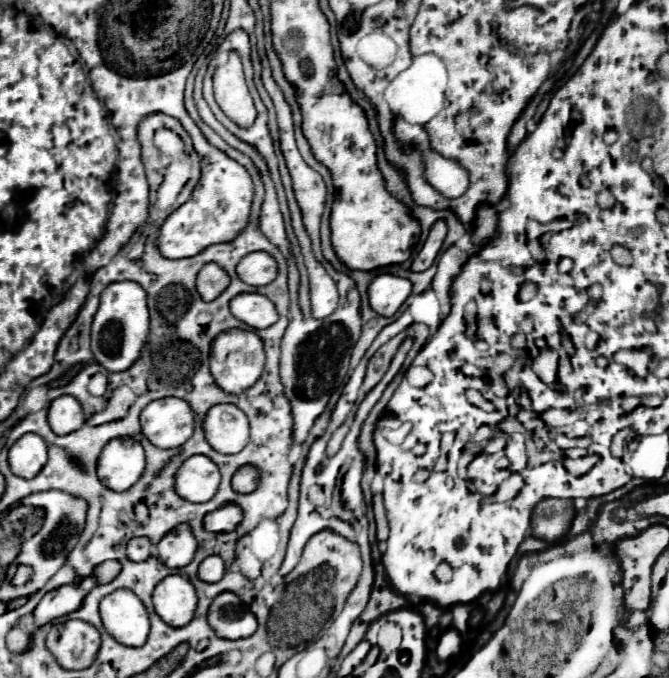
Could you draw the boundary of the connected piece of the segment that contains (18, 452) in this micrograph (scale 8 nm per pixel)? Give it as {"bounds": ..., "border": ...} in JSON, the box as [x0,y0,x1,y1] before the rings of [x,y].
{"bounds":[8,433,48,479],"border":[[[36,433],[22,435],[10,447],[10,453],[8,453],[12,473],[24,479],[36,477],[40,469],[46,465],[46,451],[48,451],[48,445],[40,435]]]}

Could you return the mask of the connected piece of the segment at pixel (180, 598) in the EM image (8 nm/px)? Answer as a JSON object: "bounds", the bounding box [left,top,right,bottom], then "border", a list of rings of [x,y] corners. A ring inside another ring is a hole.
{"bounds":[152,575,196,627],"border":[[[168,575],[162,579],[152,595],[154,609],[160,619],[172,627],[184,627],[190,623],[196,611],[194,585],[182,575]]]}

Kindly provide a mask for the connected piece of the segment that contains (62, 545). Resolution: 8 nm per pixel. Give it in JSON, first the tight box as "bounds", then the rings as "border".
{"bounds":[2,491,86,603],"border":[[[42,491],[42,493],[32,493],[25,497],[21,504],[33,507],[42,507],[44,509],[44,521],[42,521],[42,529],[32,535],[30,539],[24,541],[24,565],[34,569],[34,575],[30,581],[24,583],[24,587],[16,587],[16,585],[8,585],[4,589],[2,595],[2,603],[10,603],[12,599],[24,597],[24,595],[32,595],[34,591],[42,589],[50,575],[52,575],[52,563],[54,563],[54,573],[56,573],[56,563],[58,567],[64,565],[64,557],[70,555],[70,551],[76,547],[78,543],[78,535],[84,529],[84,517],[86,517],[86,503],[84,499],[60,493],[60,491]]]}

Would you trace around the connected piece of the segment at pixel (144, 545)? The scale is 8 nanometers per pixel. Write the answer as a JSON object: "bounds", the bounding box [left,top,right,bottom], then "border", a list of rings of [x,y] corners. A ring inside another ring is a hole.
{"bounds":[126,537,152,561],"border":[[[134,537],[128,541],[126,553],[130,561],[144,561],[152,555],[152,543],[148,537]]]}

